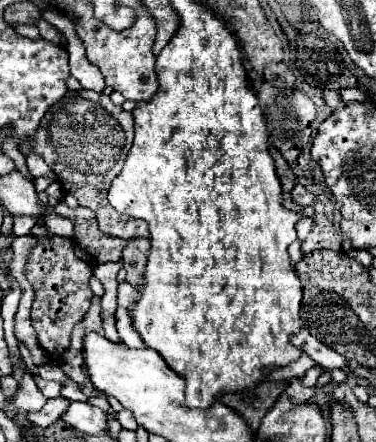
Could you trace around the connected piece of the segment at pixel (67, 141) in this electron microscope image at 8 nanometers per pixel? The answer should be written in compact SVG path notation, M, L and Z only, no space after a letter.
M92 90L68 92L66 98L50 110L48 118L42 122L34 138L22 142L22 152L32 146L34 152L42 156L50 170L56 174L66 194L72 194L78 204L90 210L94 206L102 232L124 240L134 236L148 238L148 224L144 220L116 212L106 198L112 180L124 166L124 160L132 146L132 136L132 114L122 106L116 106L110 96Z

